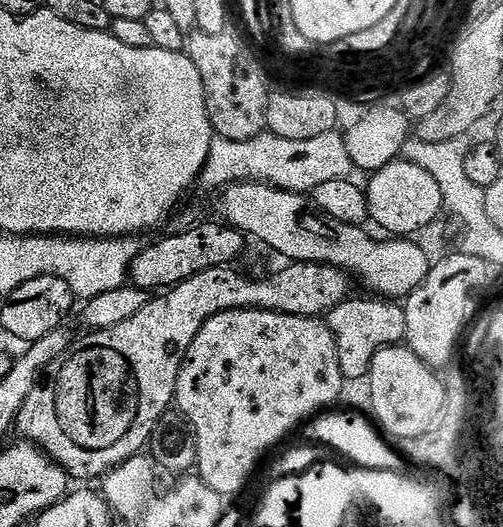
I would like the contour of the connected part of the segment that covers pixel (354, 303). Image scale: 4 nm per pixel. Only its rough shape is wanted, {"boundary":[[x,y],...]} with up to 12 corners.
{"boundary":[[385,298],[340,302],[324,317],[347,381],[406,339],[406,309]]}

